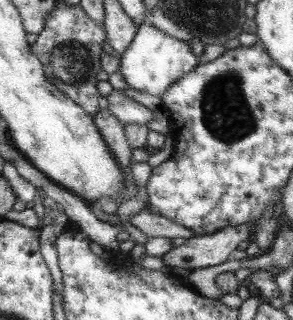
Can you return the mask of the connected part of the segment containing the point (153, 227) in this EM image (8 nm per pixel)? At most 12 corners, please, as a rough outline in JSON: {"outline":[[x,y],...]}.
{"outline":[[151,206],[130,222],[148,240],[187,240],[195,233]]}

